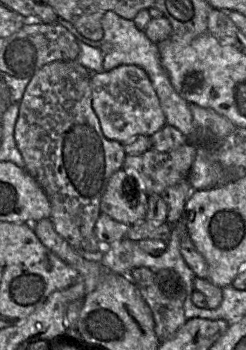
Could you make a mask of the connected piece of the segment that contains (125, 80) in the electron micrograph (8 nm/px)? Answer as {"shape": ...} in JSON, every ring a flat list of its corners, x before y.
{"shape":[[121,65,110,71,92,73,90,78,92,109,98,117,103,135,126,143,137,135,151,136,166,124,157,93,147,73,135,65]]}

